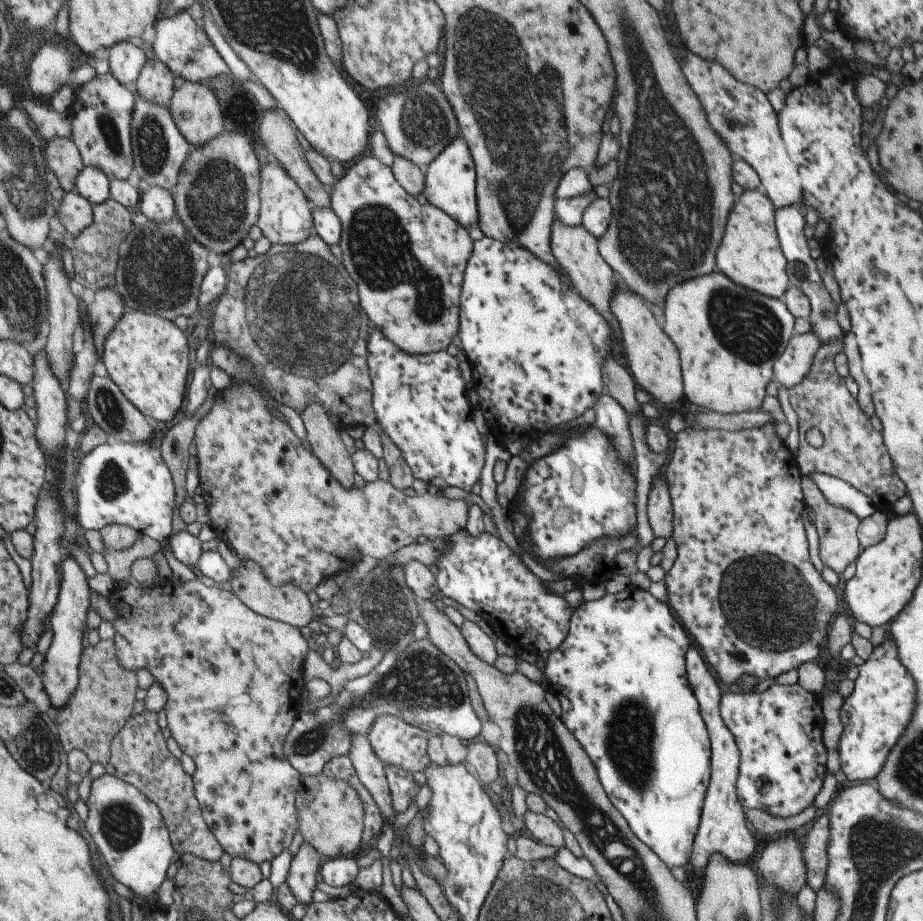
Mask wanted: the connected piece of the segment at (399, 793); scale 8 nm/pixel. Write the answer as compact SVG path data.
M384 766L384 774L389 786L393 812L403 813L415 798L418 786L413 782L410 772L405 772L397 766Z

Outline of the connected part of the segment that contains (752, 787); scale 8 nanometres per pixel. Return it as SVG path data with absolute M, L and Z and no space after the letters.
M798 683L792 685L771 684L761 693L743 694L739 692L727 692L721 695L719 699L719 716L727 730L731 732L735 744L739 750L739 768L737 780L735 781L735 792L739 804L743 810L762 810L769 816L775 818L787 818L794 816L813 804L815 796L821 790L823 777L826 775L826 750L822 742L822 730L825 724L825 718L822 712L821 700L814 693L803 690Z

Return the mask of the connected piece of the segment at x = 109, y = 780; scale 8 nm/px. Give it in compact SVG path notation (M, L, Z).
M105 772L92 780L85 803L85 828L110 874L116 882L130 888L137 897L153 901L156 898L156 889L166 878L165 870L177 855L157 806L147 800L135 786Z

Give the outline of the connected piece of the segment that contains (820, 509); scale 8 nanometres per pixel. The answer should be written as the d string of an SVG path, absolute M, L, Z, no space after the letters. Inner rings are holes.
M817 494L817 498L813 498L810 510L813 513L812 525L815 527L818 538L818 556L822 562L822 566L831 568L833 572L839 574L848 564L854 563L861 551L860 544L857 540L856 532L860 519L851 514L841 506L831 506L823 494Z

